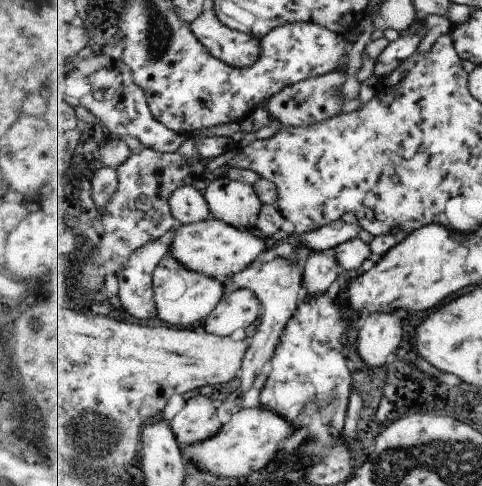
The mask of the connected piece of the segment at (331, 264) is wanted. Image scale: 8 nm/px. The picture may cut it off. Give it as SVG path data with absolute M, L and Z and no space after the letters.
M314 251L305 264L305 283L309 292L327 292L343 270L335 255L327 256L321 251Z

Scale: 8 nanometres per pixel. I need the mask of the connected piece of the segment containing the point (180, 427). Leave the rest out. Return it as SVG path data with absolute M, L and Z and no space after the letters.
M196 394L186 398L182 410L170 422L177 441L191 447L210 440L221 431L222 410L211 404L211 400Z

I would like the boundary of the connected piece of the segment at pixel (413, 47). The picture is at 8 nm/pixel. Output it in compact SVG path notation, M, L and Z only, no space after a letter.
M403 34L396 41L390 42L375 61L374 75L383 78L392 74L401 64L414 53L417 53L421 36Z

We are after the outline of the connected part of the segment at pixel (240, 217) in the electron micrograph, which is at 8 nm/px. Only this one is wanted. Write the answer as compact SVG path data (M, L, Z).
M218 175L205 190L212 217L237 229L257 228L264 205L253 185Z

